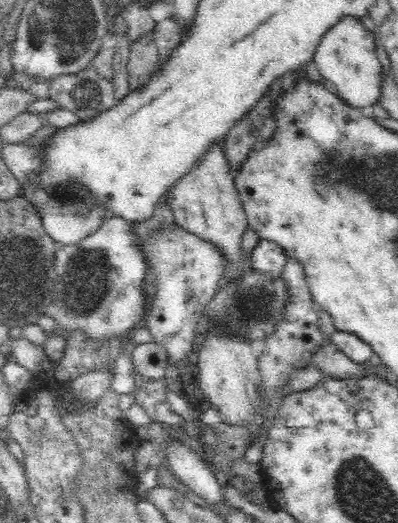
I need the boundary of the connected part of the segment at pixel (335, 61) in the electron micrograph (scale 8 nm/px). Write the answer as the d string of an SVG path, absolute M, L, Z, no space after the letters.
M344 17L322 36L313 55L323 81L331 85L350 106L370 110L380 92L381 64L377 59L373 33L366 29L360 17Z

